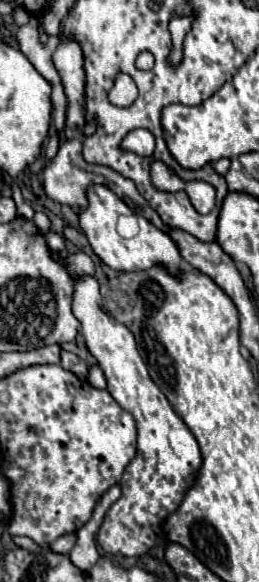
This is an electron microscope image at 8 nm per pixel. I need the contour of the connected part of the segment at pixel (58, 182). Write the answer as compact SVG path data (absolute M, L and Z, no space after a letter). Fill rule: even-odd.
M64 140L64 142L60 144L58 154L46 164L46 168L42 170L42 188L44 188L44 192L46 192L48 198L52 198L52 200L56 200L56 202L60 202L60 204L68 204L68 206L72 206L72 208L84 208L84 206L86 206L86 188L88 188L90 184L104 184L104 186L108 186L120 200L124 200L136 214L140 214L140 216L144 216L146 220L154 222L156 228L160 228L160 230L164 230L164 232L168 230L168 226L160 220L160 216L148 206L148 202L144 200L144 196L136 190L136 186L134 186L132 180L120 176L118 172L114 172L114 170L108 168L108 166L96 166L96 164L84 162L84 158L82 158L80 152L82 152L80 140Z

